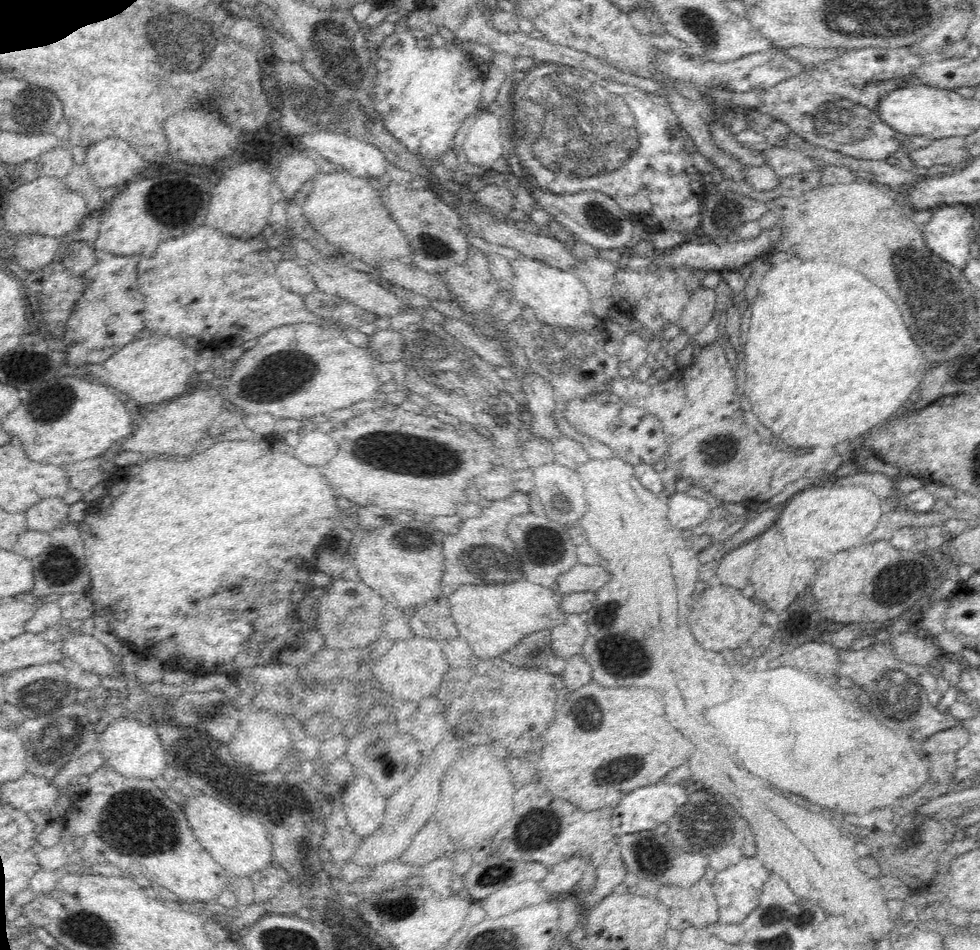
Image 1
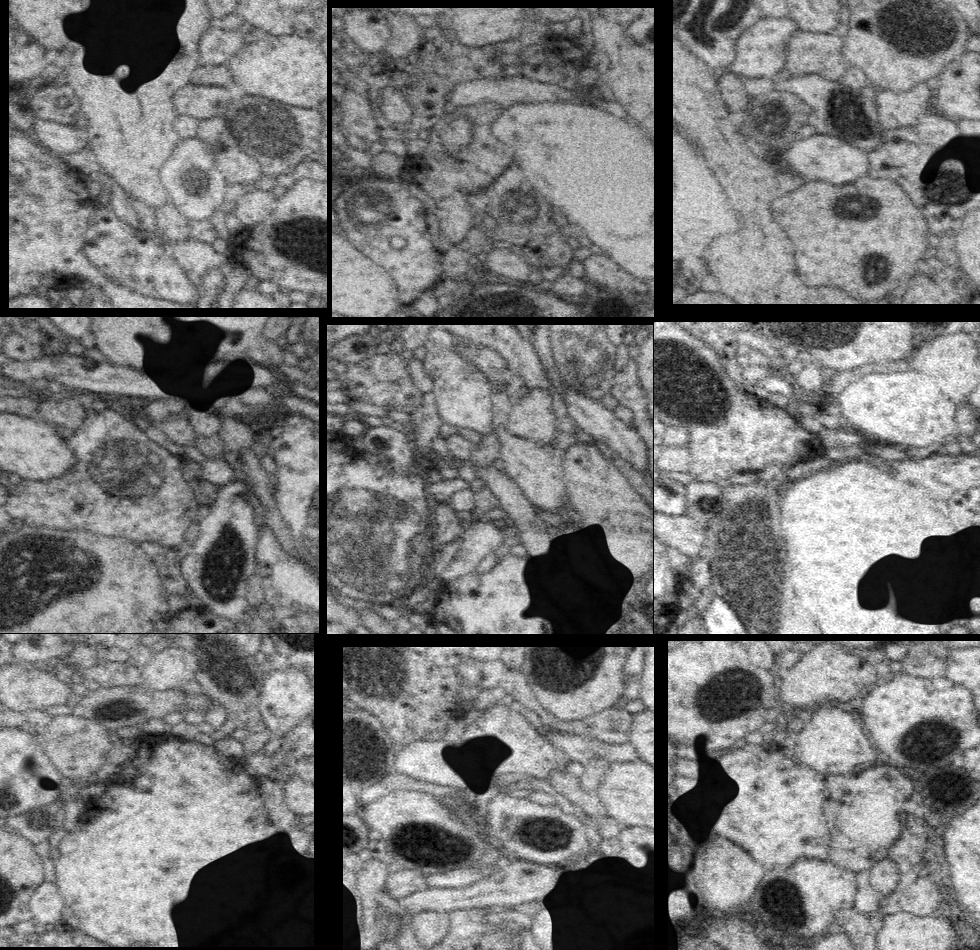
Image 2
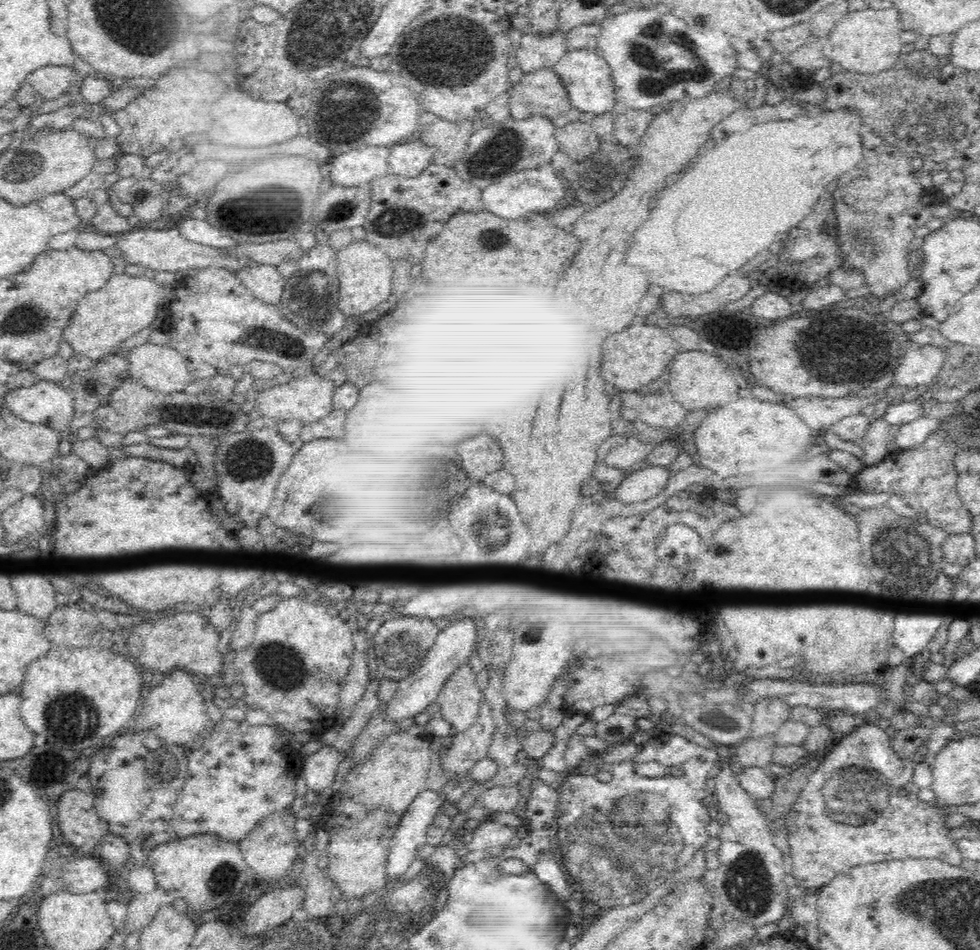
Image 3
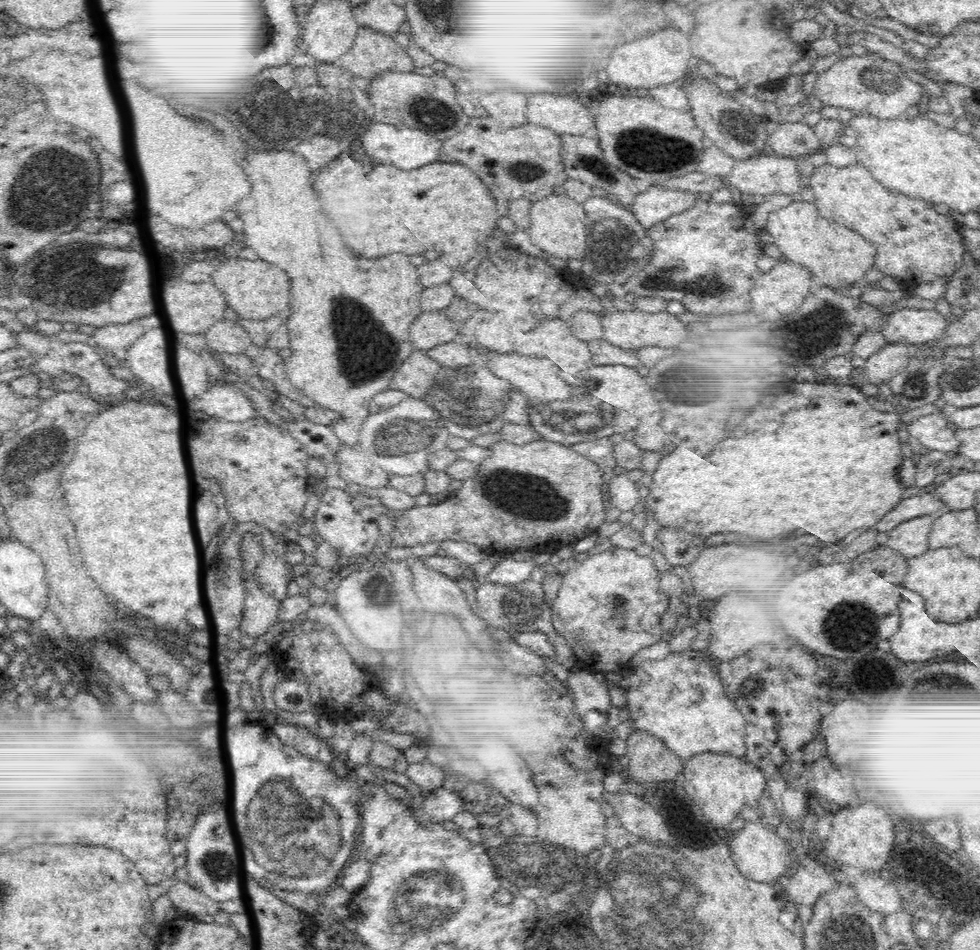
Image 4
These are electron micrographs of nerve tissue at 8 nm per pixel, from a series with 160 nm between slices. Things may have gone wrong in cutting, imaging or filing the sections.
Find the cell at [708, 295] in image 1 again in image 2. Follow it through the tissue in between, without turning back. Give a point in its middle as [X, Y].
[357, 347]

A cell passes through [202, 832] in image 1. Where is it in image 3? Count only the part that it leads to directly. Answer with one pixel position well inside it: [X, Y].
[102, 323]

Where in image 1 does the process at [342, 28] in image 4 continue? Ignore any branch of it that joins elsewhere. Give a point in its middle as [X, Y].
[737, 889]

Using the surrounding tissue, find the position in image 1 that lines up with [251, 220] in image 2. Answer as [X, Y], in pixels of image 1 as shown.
[502, 475]

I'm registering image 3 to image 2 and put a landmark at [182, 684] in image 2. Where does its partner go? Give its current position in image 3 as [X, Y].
[154, 387]

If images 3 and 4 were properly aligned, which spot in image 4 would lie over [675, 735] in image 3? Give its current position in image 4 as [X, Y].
[245, 716]

